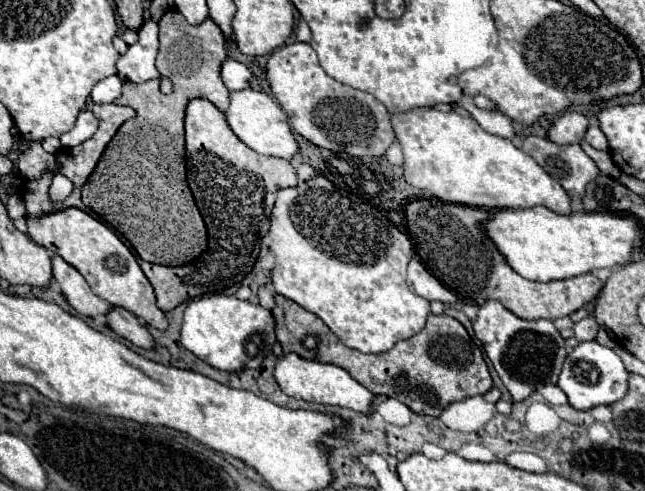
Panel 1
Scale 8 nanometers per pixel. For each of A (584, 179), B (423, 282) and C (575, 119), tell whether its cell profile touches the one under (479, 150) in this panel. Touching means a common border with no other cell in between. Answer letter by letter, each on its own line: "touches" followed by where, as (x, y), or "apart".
A: touches (545, 171)
B: apart
C: apart

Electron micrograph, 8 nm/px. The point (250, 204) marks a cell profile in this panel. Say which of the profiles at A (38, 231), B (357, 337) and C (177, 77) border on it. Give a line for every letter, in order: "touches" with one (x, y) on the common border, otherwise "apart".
A: touches (144, 274)
B: touches (274, 203)
C: touches (137, 252)

